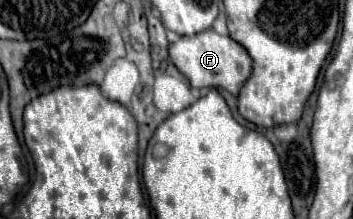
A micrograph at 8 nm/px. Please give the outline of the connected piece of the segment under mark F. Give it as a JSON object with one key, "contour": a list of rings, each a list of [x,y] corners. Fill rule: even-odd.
{"contour":[[[213,29],[205,33],[197,33],[193,37],[181,37],[177,43],[169,45],[169,57],[175,67],[189,79],[189,83],[197,89],[201,87],[215,87],[225,89],[231,95],[239,95],[245,81],[251,77],[253,59],[249,57],[247,49],[233,41],[231,37],[219,35]]]}

